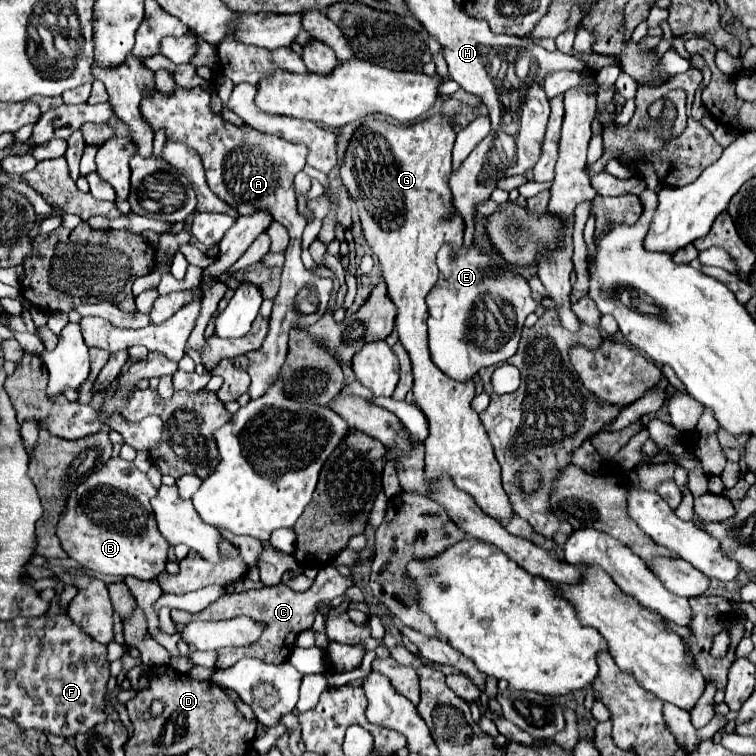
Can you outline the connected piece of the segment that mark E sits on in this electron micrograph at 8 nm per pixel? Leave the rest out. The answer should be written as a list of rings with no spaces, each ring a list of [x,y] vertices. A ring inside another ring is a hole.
[[[443,246],[437,254],[437,266],[439,266],[439,280],[433,286],[433,290],[427,296],[427,306],[429,306],[429,352],[431,352],[431,360],[433,364],[445,372],[447,376],[451,376],[453,380],[459,382],[467,382],[471,380],[483,366],[493,366],[493,364],[501,364],[507,362],[515,352],[517,352],[517,344],[519,344],[519,336],[521,336],[521,328],[525,318],[537,310],[537,306],[541,302],[533,300],[531,296],[531,288],[527,284],[527,280],[517,274],[507,270],[509,280],[499,280],[503,278],[503,274],[497,274],[493,270],[493,252],[485,252],[479,250],[477,246],[461,246],[457,252],[451,246]],[[485,294],[491,294],[493,298],[501,298],[503,302],[509,302],[515,308],[517,314],[517,324],[515,324],[515,332],[509,338],[509,342],[505,342],[503,346],[499,346],[497,350],[481,350],[477,346],[473,346],[469,342],[469,318],[471,318],[471,310],[475,306],[475,302],[479,302]]]

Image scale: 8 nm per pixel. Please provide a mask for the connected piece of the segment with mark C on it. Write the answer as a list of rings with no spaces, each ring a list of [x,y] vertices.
[[[327,564],[325,568],[319,570],[313,586],[307,592],[293,592],[285,584],[277,584],[277,586],[269,586],[269,588],[261,588],[261,590],[225,594],[223,598],[219,598],[209,608],[205,608],[203,612],[197,612],[197,614],[183,612],[183,610],[171,610],[171,618],[179,628],[185,628],[193,620],[227,620],[227,618],[235,618],[235,616],[249,616],[255,622],[265,624],[265,630],[261,632],[259,640],[253,642],[253,646],[226,647],[226,649],[218,650],[219,657],[215,666],[229,668],[245,656],[261,658],[261,660],[273,662],[273,664],[281,664],[289,658],[289,654],[295,646],[295,640],[297,640],[297,634],[301,630],[311,628],[315,614],[317,614],[317,604],[333,600],[337,596],[343,596],[349,586],[353,586],[353,580],[343,578],[333,564]]]

